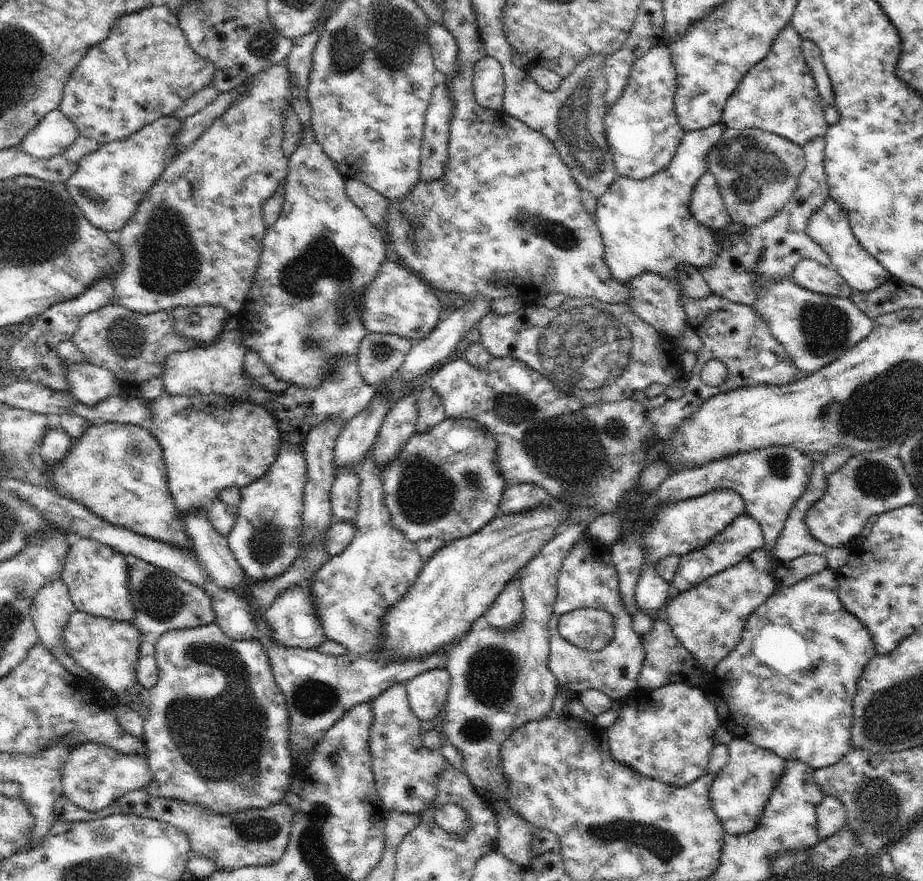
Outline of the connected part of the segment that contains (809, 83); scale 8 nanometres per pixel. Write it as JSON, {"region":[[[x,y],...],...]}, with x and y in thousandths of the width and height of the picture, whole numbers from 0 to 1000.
{"region":[[[856,25],[844,36],[832,61],[806,85],[787,115],[781,138],[789,146],[826,146],[853,157],[865,166],[896,154],[898,141],[893,133],[893,112],[872,69],[868,53],[871,44]]]}

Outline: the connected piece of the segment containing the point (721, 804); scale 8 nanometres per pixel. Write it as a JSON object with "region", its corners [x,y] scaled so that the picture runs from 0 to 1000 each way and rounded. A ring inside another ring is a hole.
{"region":[[[794,838],[790,844],[790,862],[768,892],[771,917],[787,946],[801,948],[816,943],[827,925],[836,898],[848,880],[850,863],[834,850],[829,850]]]}

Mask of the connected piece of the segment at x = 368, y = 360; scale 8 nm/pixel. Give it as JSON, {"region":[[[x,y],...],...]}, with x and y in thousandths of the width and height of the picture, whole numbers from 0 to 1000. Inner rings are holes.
{"region":[[[400,378],[386,404],[390,427],[405,439],[416,436],[436,415],[449,388],[431,380]]]}

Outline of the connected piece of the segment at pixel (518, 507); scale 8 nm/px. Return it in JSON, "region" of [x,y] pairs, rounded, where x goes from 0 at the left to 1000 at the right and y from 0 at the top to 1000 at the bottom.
{"region":[[[584,549],[553,551],[544,562],[541,579],[546,585],[561,583],[598,568],[599,565]]]}

